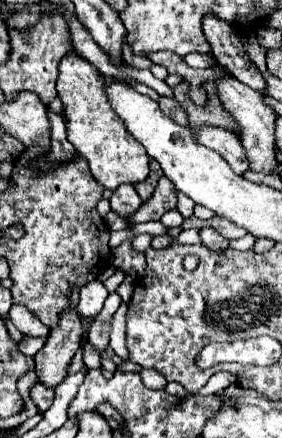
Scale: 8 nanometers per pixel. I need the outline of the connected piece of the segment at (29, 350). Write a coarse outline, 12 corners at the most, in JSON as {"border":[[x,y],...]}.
{"border":[[23,338],[19,348],[25,356],[35,356],[45,344],[43,338]]}

